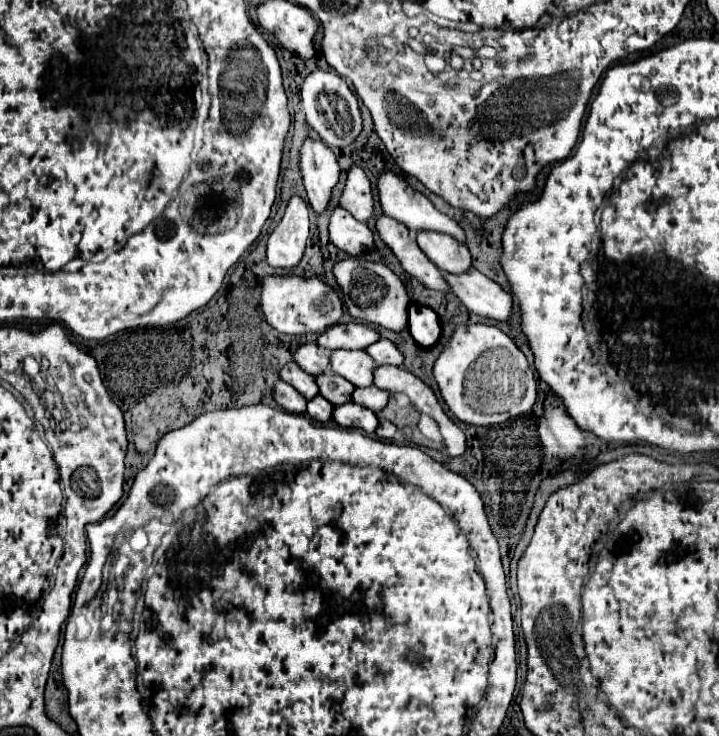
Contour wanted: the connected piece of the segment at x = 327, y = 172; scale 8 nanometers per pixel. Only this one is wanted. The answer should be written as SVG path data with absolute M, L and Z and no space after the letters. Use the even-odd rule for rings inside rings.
M304 139L300 147L300 163L298 163L304 189L308 193L308 203L316 213L322 213L328 205L332 187L338 183L340 167L328 145L316 139Z

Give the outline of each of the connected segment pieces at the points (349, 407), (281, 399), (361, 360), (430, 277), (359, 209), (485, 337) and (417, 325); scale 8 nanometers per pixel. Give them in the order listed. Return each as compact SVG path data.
M344 403L344 407L334 407L332 421L346 429L358 429L364 433L374 433L378 427L378 417L374 411L360 407L358 403Z
M276 381L274 399L282 409L286 409L290 413L304 413L306 411L306 399L284 381Z
M336 349L330 351L330 369L332 373L348 379L354 387L372 385L374 361L366 351L358 349Z
M380 215L376 217L376 233L392 249L392 253L398 257L406 273L416 277L428 289L448 291L448 285L444 283L440 269L420 251L408 227L396 223L396 219L388 219L388 215Z
M352 165L346 173L348 177L342 189L340 207L350 211L358 221L368 221L372 217L372 185L362 167Z
M458 325L434 363L434 377L450 411L470 425L504 423L510 417L530 411L536 401L536 381L524 353L494 325Z
M410 303L408 305L408 331L418 345L432 347L440 337L438 315L430 307Z

